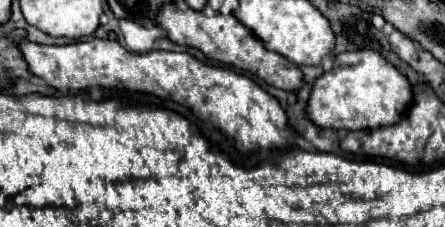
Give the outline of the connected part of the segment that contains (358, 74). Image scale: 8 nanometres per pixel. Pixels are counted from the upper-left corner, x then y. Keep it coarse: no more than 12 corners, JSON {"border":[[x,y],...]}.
{"border":[[378,51],[334,57],[306,115],[328,129],[398,123],[412,83]]}

